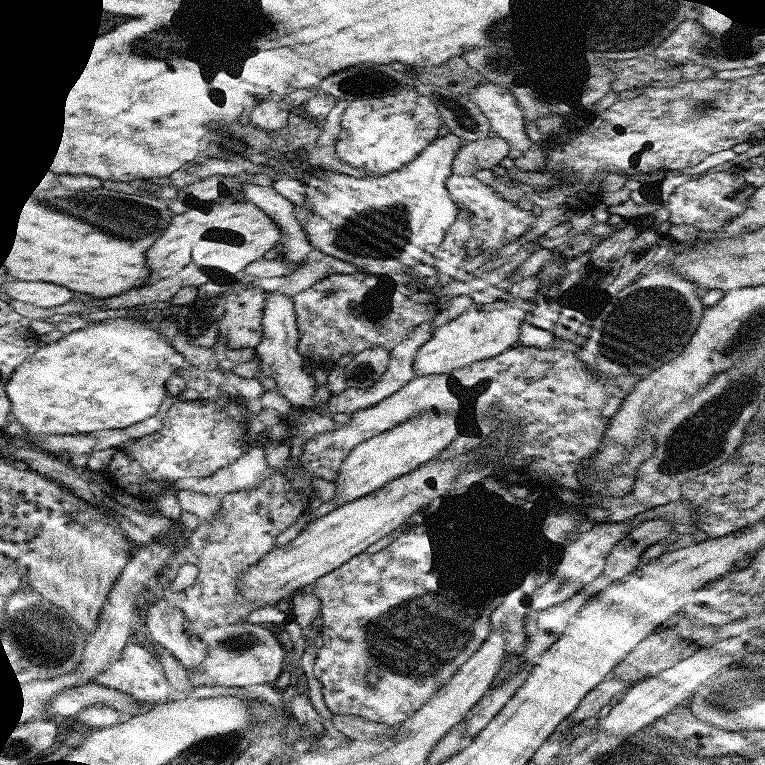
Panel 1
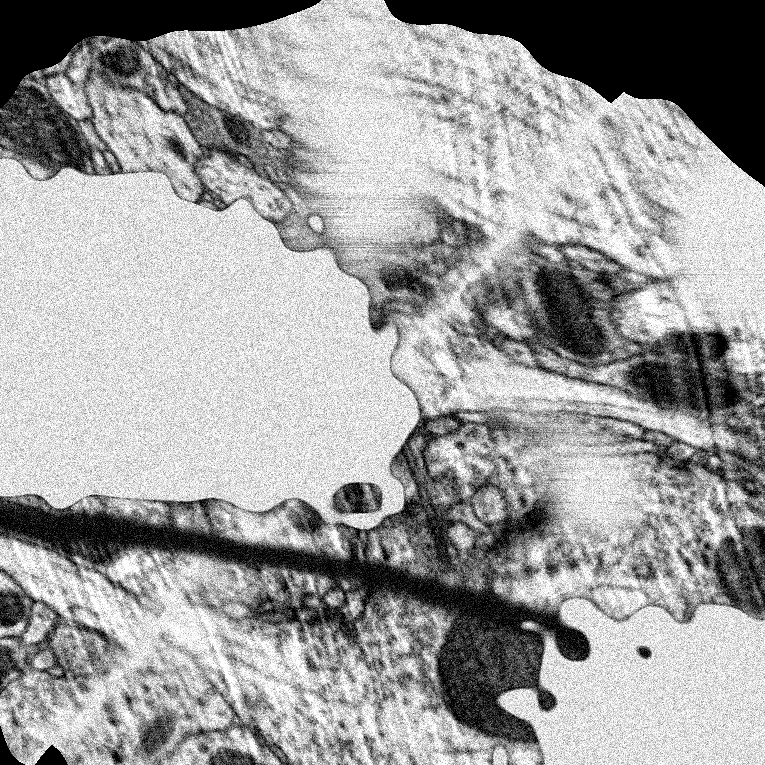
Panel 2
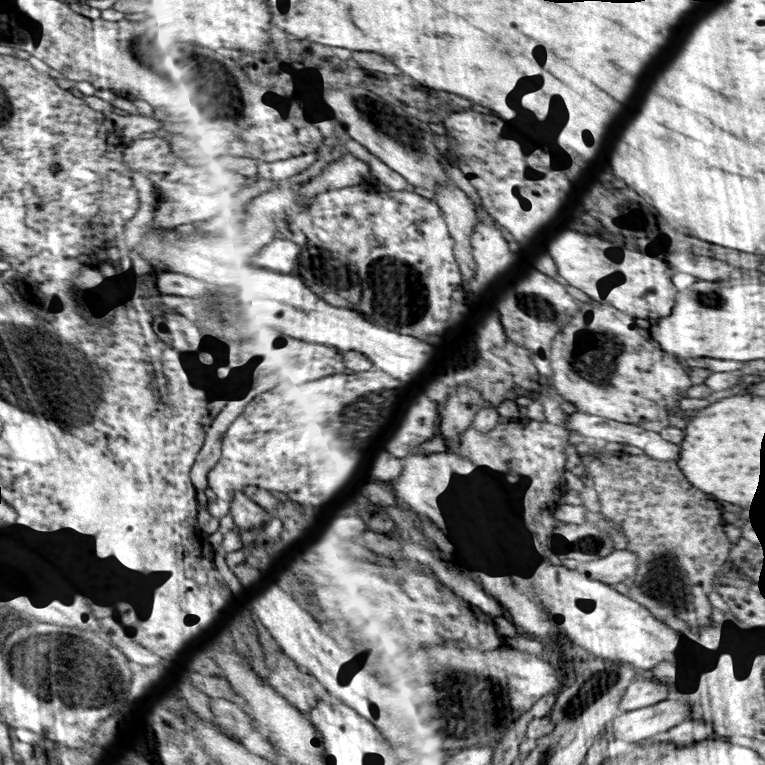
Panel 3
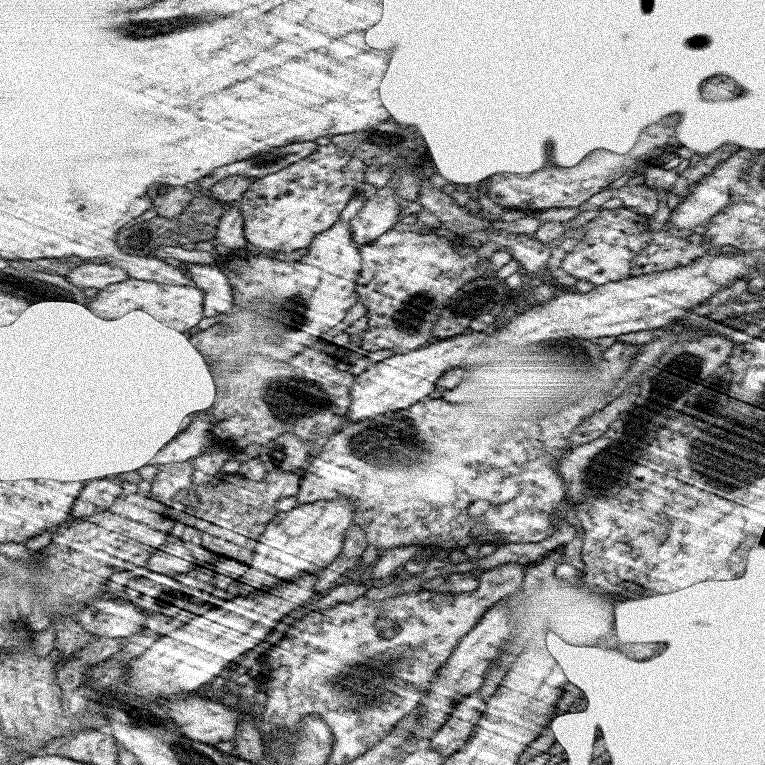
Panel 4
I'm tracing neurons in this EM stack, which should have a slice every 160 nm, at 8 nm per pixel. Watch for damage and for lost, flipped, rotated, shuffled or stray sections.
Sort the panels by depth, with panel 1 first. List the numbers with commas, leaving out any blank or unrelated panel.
1, 4, 3, 2

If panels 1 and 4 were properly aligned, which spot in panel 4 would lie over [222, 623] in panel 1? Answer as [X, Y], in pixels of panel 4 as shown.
[163, 690]

